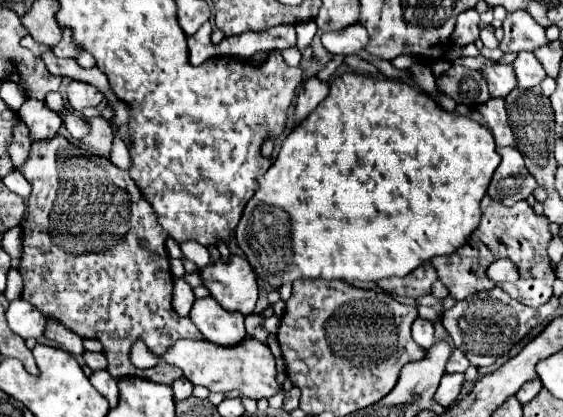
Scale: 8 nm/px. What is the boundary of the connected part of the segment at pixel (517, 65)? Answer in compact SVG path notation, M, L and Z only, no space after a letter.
M521 51L517 55L517 59L513 61L513 69L517 75L517 87L519 89L535 87L545 79L545 69L537 61L537 57L529 51Z

